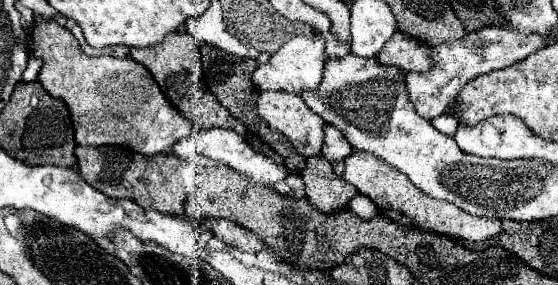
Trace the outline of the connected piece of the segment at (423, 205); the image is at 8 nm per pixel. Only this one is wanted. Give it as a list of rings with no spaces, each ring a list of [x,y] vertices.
[[[355,150],[351,156],[347,156],[343,178],[349,184],[353,184],[361,194],[371,198],[377,204],[381,216],[389,216],[391,220],[403,226],[417,226],[421,230],[431,230],[431,232],[447,234],[447,236],[459,236],[471,242],[481,242],[503,232],[501,220],[497,218],[471,216],[449,202],[441,202],[441,200],[433,200],[431,196],[425,196],[425,192],[421,192],[403,172],[397,172],[397,168],[389,168],[389,164],[385,164],[381,158],[373,154]]]

